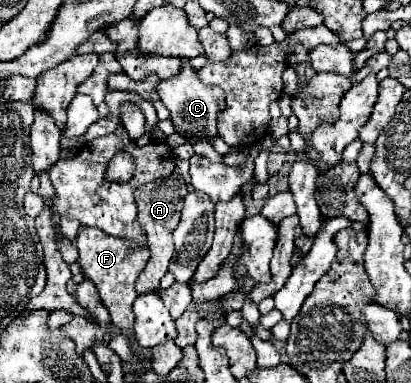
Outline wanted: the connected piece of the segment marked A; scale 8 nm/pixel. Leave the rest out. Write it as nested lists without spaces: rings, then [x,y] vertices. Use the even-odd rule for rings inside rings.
[[[168,177],[168,179],[160,179],[160,181],[152,181],[146,183],[144,187],[136,189],[136,203],[138,203],[138,223],[144,227],[146,235],[148,235],[148,247],[150,247],[150,259],[144,267],[144,271],[140,273],[138,281],[136,281],[136,291],[144,293],[144,291],[154,291],[160,287],[160,279],[168,273],[168,263],[174,255],[174,243],[172,243],[172,231],[178,227],[180,223],[180,211],[184,207],[184,197],[186,197],[186,183],[182,177]]]

